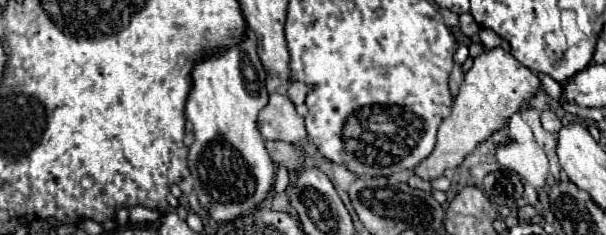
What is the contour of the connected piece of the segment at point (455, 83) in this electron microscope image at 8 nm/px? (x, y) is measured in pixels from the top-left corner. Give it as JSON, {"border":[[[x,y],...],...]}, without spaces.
{"border":[[[455,65],[453,71],[451,71],[451,77],[449,77],[449,89],[451,89],[453,95],[459,93],[459,87],[461,87],[461,83],[463,83],[463,77],[465,77],[463,67],[461,67],[461,65]]]}

